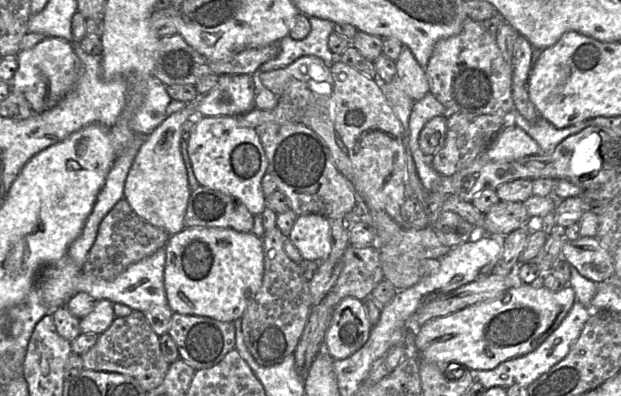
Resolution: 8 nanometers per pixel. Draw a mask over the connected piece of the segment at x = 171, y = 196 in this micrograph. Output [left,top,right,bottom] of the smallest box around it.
[123,102,196,235]

